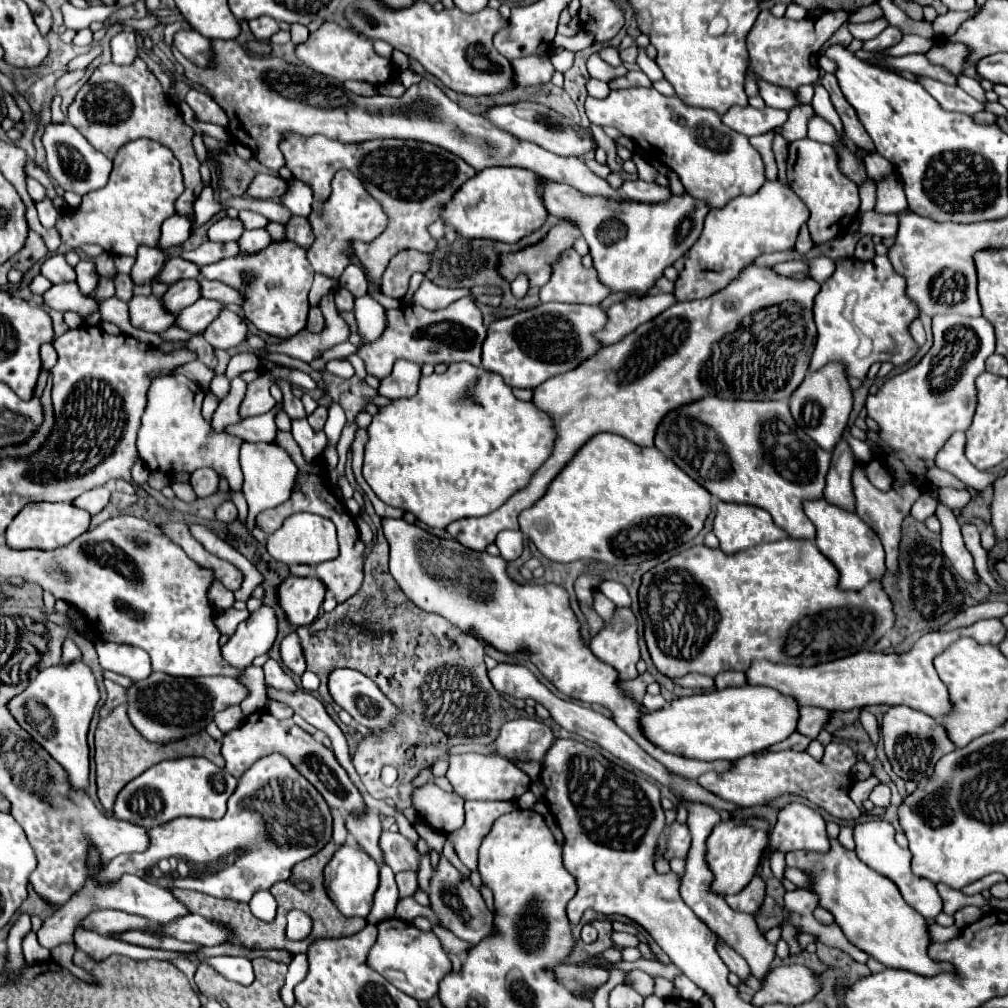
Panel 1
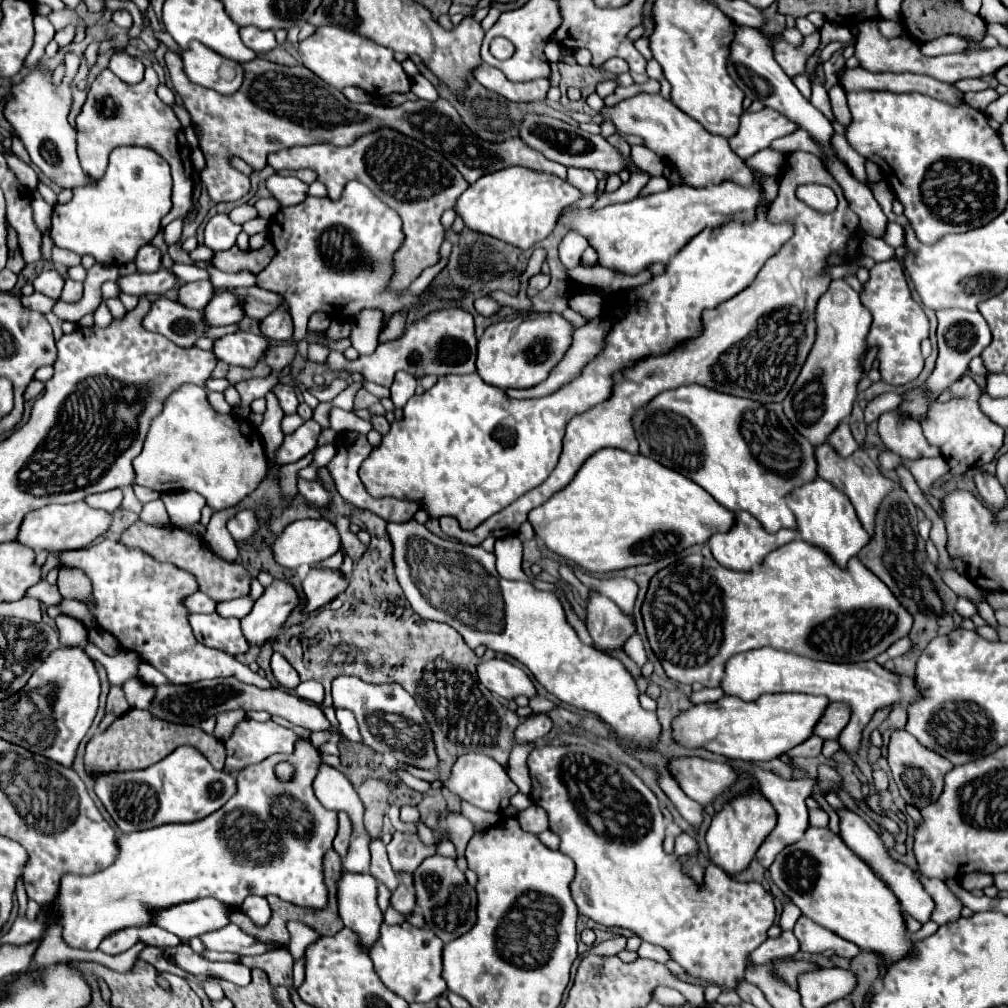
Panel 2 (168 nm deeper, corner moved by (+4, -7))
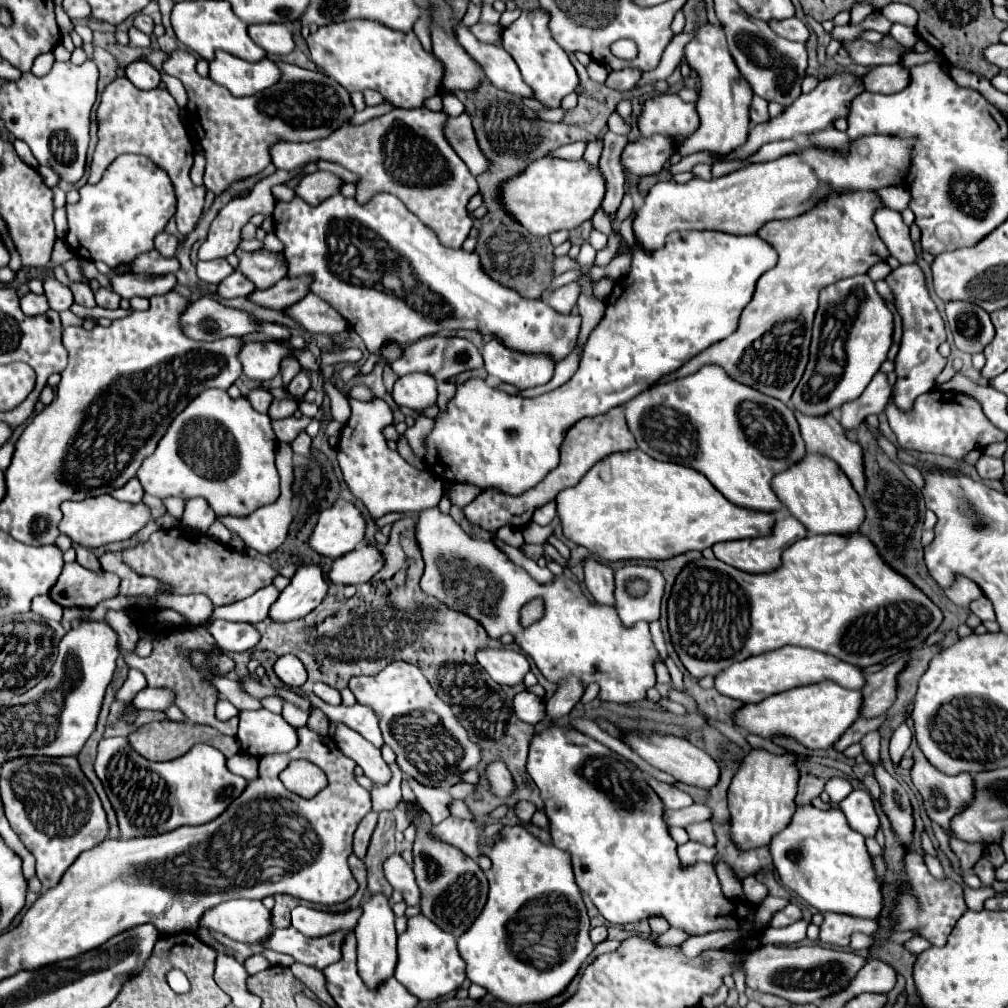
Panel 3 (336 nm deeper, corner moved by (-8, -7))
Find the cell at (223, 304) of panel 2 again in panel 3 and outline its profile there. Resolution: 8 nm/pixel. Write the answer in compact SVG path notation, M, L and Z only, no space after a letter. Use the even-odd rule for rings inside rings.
M283 278L281 282L277 282L271 288L251 292L249 300L253 304L259 304L259 306L265 306L271 310L283 310L285 306L291 306L293 302L301 300L301 296L307 294L305 286L309 286L305 282L305 278L293 278L293 280Z

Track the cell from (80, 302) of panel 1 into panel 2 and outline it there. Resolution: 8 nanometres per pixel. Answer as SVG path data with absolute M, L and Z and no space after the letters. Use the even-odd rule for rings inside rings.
M33 292L31 296L21 296L21 304L23 304L25 308L29 308L29 310L37 310L37 312L41 312L41 314L47 314L47 312L51 312L55 300L47 298L47 296L39 294L39 292Z

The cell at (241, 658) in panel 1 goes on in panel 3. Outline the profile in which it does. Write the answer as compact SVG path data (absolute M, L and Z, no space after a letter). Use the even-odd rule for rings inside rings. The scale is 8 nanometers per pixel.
M301 566L273 602L269 618L273 622L291 622L307 616L321 604L327 588L329 584L319 566Z

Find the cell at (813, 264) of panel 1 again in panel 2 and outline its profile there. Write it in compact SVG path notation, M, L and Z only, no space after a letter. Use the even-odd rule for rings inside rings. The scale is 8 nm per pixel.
M843 279L831 281L829 290L817 300L815 324L817 334L809 358L793 384L793 390L785 396L783 408L789 422L801 432L813 446L819 446L837 428L839 422L847 420L857 398L857 384L863 376L863 352L867 350L867 334L873 316L861 304L859 294Z

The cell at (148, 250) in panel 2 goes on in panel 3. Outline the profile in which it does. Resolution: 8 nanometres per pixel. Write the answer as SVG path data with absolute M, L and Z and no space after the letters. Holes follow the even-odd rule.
M161 232L157 238L155 238L155 250L165 256L165 258L173 258L175 256L175 250L177 250L177 244L179 240L167 232Z

